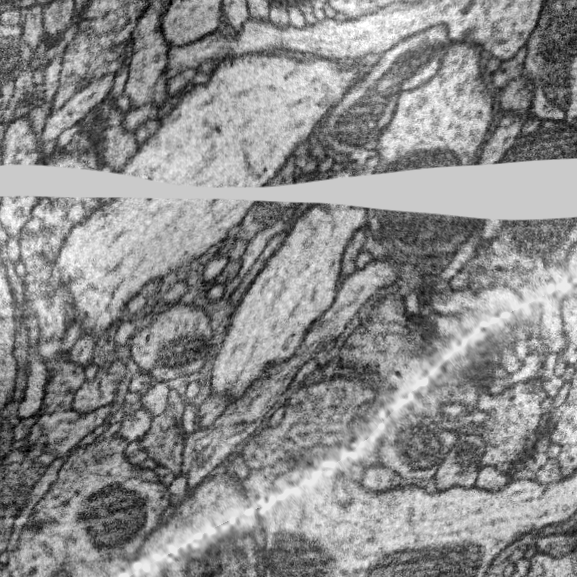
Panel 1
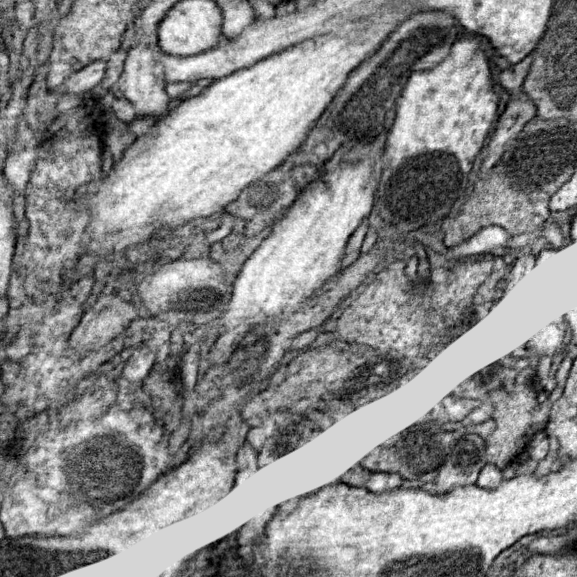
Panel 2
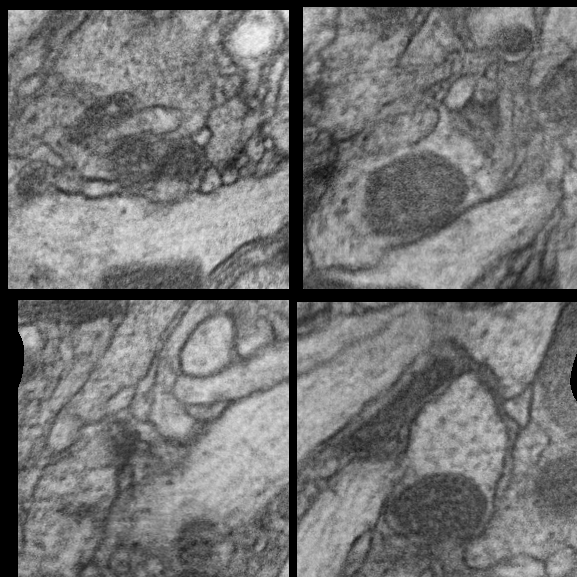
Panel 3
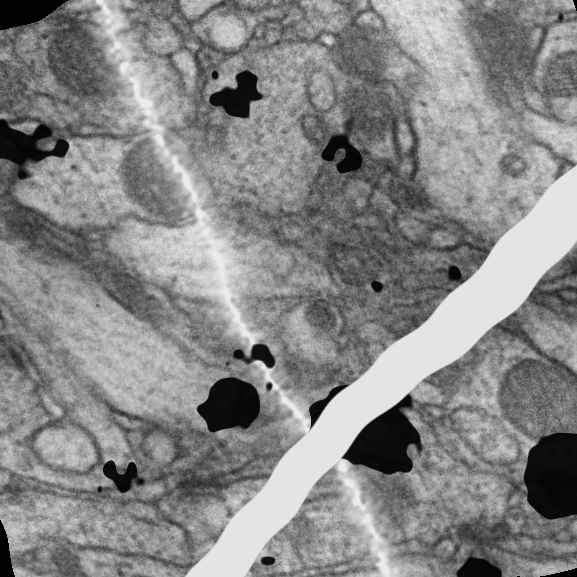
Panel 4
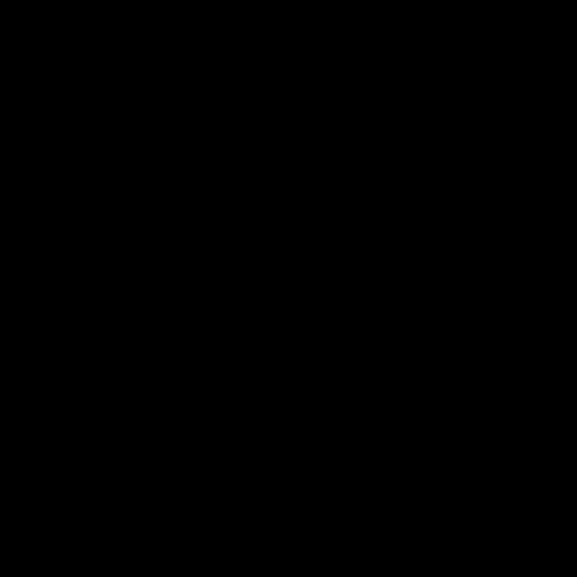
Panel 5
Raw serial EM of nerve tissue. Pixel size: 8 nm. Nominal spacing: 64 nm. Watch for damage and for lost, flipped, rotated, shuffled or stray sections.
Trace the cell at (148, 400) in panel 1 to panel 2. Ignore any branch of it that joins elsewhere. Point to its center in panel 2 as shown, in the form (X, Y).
(160, 342)

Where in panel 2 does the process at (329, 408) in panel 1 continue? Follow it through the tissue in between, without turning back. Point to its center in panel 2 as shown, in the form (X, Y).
(320, 371)

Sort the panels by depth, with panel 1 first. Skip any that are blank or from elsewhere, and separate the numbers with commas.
1, 2, 3, 4

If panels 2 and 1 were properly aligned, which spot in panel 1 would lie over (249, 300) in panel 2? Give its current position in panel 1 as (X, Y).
(241, 345)

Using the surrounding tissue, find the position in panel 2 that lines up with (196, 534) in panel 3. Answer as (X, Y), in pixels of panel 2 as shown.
(162, 219)

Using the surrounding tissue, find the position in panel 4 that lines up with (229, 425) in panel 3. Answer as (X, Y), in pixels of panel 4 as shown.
(140, 406)

